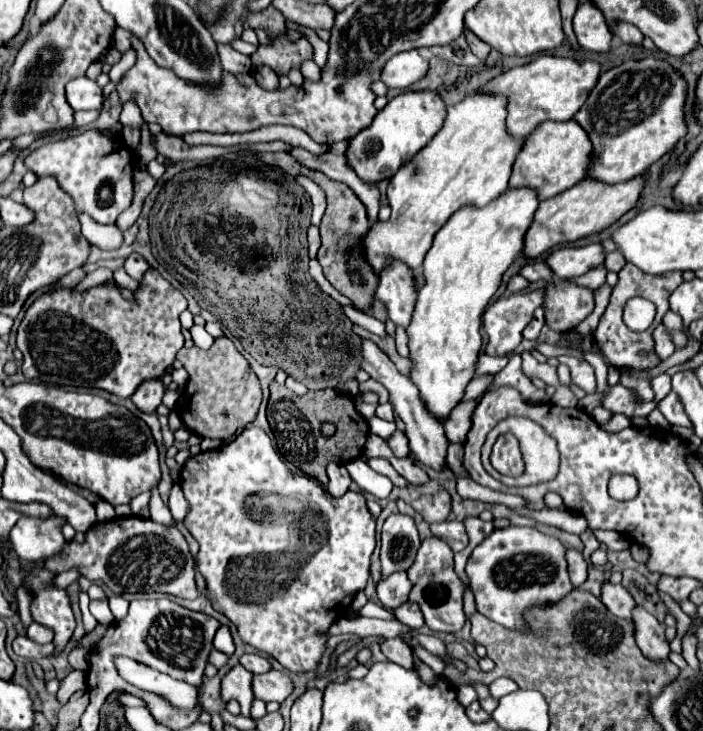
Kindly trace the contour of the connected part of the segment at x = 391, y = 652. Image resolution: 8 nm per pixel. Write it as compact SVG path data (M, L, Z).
M390 638L384 642L384 656L404 668L412 668L414 666L414 658L412 658L412 650L406 642L402 642L400 638Z

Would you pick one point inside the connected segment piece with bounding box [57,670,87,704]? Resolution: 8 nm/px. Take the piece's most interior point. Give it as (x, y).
(76, 680)

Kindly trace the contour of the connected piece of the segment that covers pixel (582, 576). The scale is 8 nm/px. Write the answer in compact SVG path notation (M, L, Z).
M568 550L566 552L566 560L568 560L570 580L572 580L574 588L580 588L586 582L586 560L576 550Z

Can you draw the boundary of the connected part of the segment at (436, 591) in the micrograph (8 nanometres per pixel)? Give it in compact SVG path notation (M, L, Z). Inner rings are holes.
M430 536L426 540L422 540L418 554L414 558L414 564L408 568L408 578L412 582L412 590L410 590L410 600L404 602L402 606L398 606L394 610L396 620L400 620L402 624L410 626L412 630L418 630L426 624L432 632L458 632L464 622L466 616L462 612L462 598L464 598L464 582L460 580L460 576L454 572L454 560L452 560L452 550L446 546L444 540ZM422 610L422 614L420 614Z

